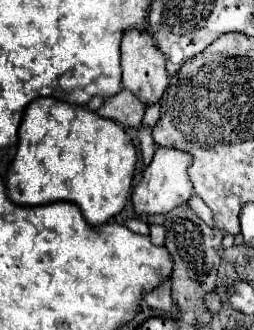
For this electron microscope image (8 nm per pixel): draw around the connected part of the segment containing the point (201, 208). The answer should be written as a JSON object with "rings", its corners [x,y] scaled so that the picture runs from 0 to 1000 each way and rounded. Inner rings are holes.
{"rings":[[[756,594],[740,606],[740,618],[756,627],[756,636],[787,658],[815,682],[843,691],[839,655],[823,627],[780,597]]]}

